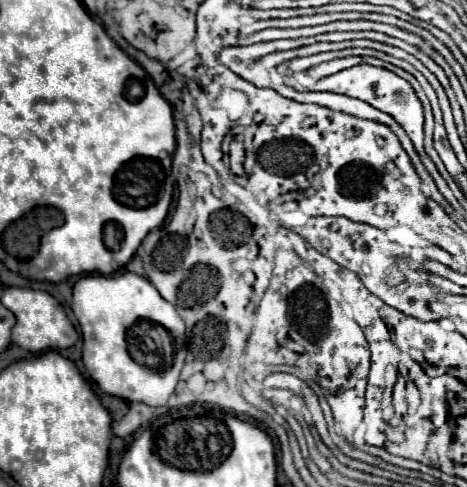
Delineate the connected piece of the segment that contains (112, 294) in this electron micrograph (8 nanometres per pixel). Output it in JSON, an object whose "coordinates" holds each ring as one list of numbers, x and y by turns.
{"coordinates":[[125,271,81,277,73,287,71,309,83,335,83,365,99,389,125,401,165,405,179,381,187,353,185,323,175,307,145,277]]}

